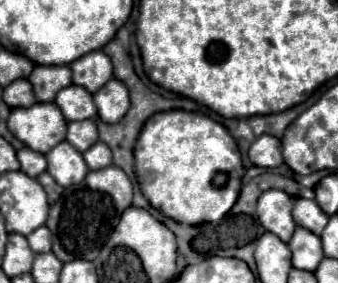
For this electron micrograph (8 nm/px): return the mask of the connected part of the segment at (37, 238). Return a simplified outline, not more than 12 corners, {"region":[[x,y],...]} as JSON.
{"region":[[38,227],[28,239],[34,253],[48,253],[52,235],[48,227]]}

